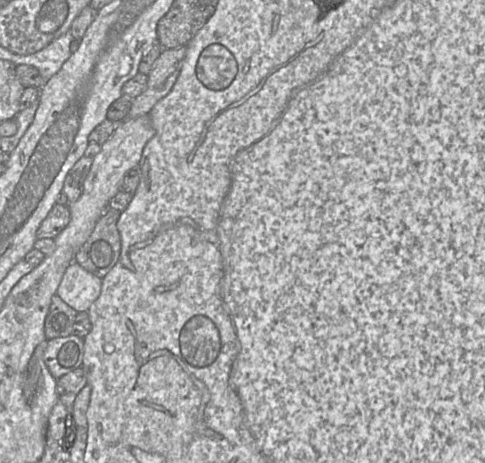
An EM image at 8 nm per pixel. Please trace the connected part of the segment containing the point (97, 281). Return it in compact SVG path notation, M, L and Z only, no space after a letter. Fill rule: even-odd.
M77 262L66 269L56 294L77 312L88 312L101 293L102 279Z

